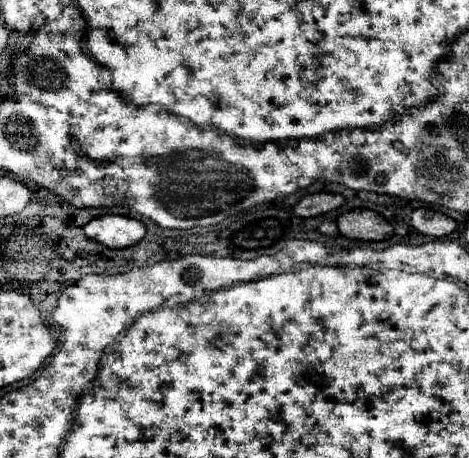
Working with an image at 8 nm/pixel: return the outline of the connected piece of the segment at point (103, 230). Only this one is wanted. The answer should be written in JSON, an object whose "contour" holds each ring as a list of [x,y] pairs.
{"contour":[[[115,214],[93,218],[83,226],[83,230],[91,240],[97,240],[107,248],[129,248],[145,236],[143,222]]]}

